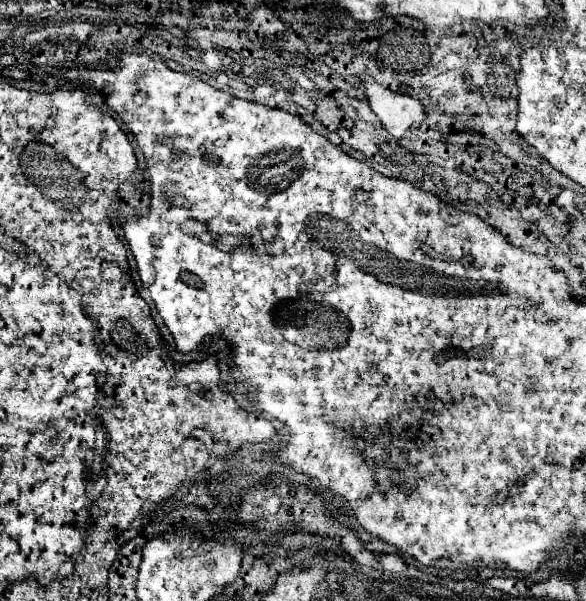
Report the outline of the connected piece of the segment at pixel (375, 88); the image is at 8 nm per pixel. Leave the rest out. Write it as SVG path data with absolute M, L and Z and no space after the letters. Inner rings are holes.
M366 79L364 85L372 111L378 115L384 129L394 139L400 139L404 131L414 125L414 121L422 121L426 117L424 107L418 99L412 99L402 93L392 93L378 85L374 79Z

